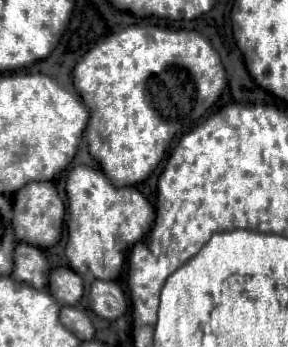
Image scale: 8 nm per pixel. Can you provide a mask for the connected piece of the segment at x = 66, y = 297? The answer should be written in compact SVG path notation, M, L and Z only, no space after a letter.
M58 267L50 273L48 291L60 305L76 305L84 293L84 283L70 267Z

